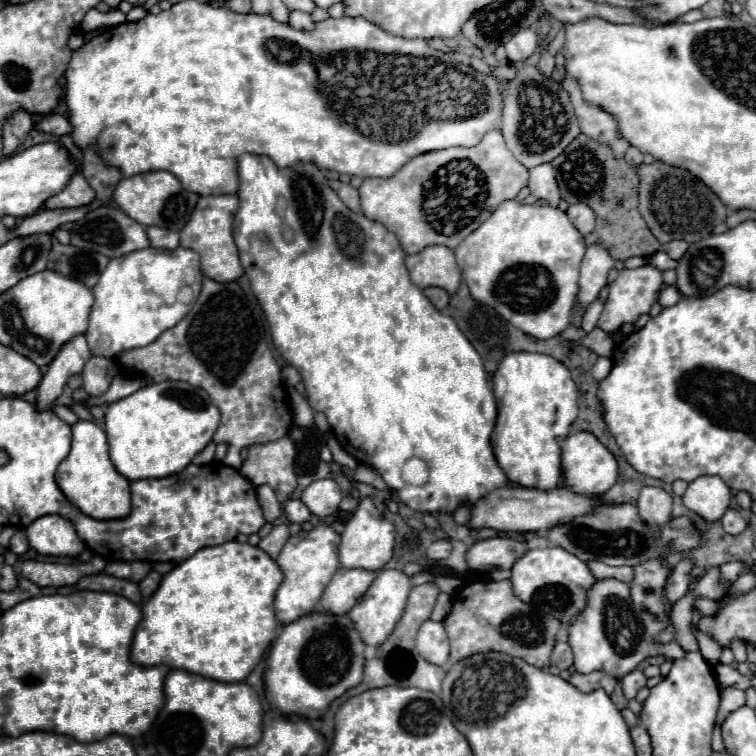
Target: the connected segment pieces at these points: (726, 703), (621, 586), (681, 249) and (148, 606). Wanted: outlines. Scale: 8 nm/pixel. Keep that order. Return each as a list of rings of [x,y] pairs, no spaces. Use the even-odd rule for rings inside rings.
[[[726,687],[720,691],[720,711],[718,711],[718,723],[722,723],[732,711],[746,705],[746,691],[740,687]]]
[[[616,579],[598,581],[596,589],[592,589],[592,597],[588,597],[588,609],[584,609],[584,613],[580,613],[572,623],[572,629],[568,629],[568,643],[574,651],[574,669],[582,675],[604,671],[614,679],[622,679],[646,657],[664,655],[668,659],[682,659],[688,655],[674,641],[672,645],[656,643],[654,633],[658,631],[660,625],[656,625],[656,617],[644,613],[640,605],[632,605],[628,583],[620,583]]]
[[[668,241],[668,245],[662,245],[662,251],[672,257],[672,259],[680,259],[688,249],[686,241]]]
[[[228,541],[224,545],[216,545],[216,547],[204,547],[200,551],[196,551],[190,559],[186,559],[184,563],[176,565],[170,573],[166,573],[160,581],[160,587],[154,591],[154,595],[142,605],[142,621],[136,627],[134,633],[134,641],[132,641],[132,649],[130,649],[130,657],[136,665],[144,665],[144,667],[152,667],[152,665],[168,665],[170,669],[184,669],[188,673],[196,673],[202,677],[212,677],[214,681],[244,681],[250,671],[262,661],[264,657],[264,643],[266,649],[270,645],[270,641],[276,635],[276,619],[274,619],[274,593],[282,583],[282,573],[280,567],[276,565],[274,559],[270,559],[266,553],[260,553],[258,547],[252,547],[248,543],[238,543],[238,541]]]

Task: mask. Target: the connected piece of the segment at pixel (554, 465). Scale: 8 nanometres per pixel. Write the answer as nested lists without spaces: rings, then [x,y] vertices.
[[[508,353],[508,357],[504,357],[498,371],[494,373],[492,383],[498,403],[498,417],[490,441],[498,465],[514,485],[544,491],[556,489],[560,479],[560,441],[568,437],[570,425],[578,417],[578,391],[568,369],[554,357],[544,357],[540,353]]]

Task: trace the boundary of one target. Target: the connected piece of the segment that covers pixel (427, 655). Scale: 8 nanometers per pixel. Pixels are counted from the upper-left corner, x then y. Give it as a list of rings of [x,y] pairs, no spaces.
[[[426,621],[416,635],[416,649],[420,657],[434,665],[444,665],[448,661],[448,637],[442,623]]]

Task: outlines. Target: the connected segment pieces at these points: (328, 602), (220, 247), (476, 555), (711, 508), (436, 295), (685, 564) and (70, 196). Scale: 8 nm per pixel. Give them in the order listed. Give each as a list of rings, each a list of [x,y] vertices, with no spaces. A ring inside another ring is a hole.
[[[338,569],[320,603],[316,605],[316,613],[330,613],[330,615],[346,615],[352,605],[366,593],[368,585],[374,581],[378,573],[368,573],[366,569]]]
[[[236,195],[200,197],[196,203],[196,209],[192,211],[188,225],[184,225],[184,229],[180,231],[180,245],[196,251],[200,255],[202,273],[220,283],[236,281],[244,273],[240,259],[238,259],[238,249],[232,239],[232,221],[234,221],[236,209],[238,209]]]
[[[492,537],[476,541],[468,549],[468,565],[472,571],[512,569],[512,565],[526,553],[526,541],[510,537]]]
[[[698,477],[684,493],[684,505],[708,523],[720,521],[730,509],[732,493],[720,477]]]
[[[428,287],[428,289],[424,289],[424,295],[430,299],[430,303],[432,303],[436,309],[440,309],[440,311],[446,311],[446,309],[448,309],[450,295],[448,295],[444,289]]]
[[[682,559],[670,573],[670,579],[666,583],[666,593],[668,593],[668,601],[676,603],[680,597],[686,595],[688,585],[690,585],[690,573],[692,573],[694,561],[690,559]]]
[[[72,175],[68,185],[60,193],[52,195],[44,203],[44,207],[48,207],[48,209],[62,209],[62,207],[72,209],[72,207],[84,207],[92,199],[94,199],[94,191],[86,183],[86,179],[82,175]]]

